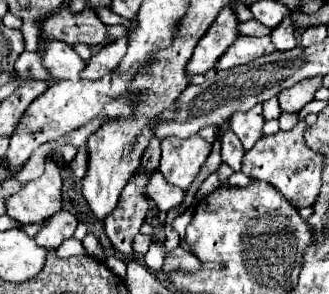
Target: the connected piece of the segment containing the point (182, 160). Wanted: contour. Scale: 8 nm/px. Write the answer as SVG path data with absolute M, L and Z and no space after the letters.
M198 135L188 141L178 141L178 137L162 139L162 159L158 171L170 185L186 191L208 159L210 149L212 145L202 141Z

